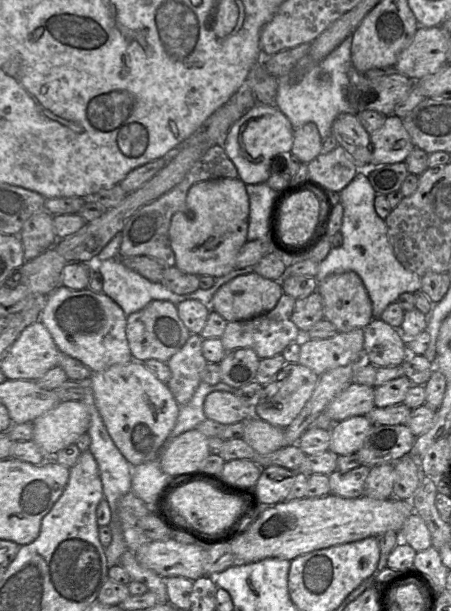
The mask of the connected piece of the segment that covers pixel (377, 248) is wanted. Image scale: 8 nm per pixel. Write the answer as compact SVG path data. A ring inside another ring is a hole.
M359 170L339 195L339 203L343 207L340 229L343 243L338 248L331 248L325 259L318 264L315 279L320 282L331 274L355 272L362 279L370 298L373 318L380 318L386 307L396 302L402 293L420 290L421 277L406 270L396 259L388 240L385 220L377 215L374 208L376 193L368 180L367 170Z

